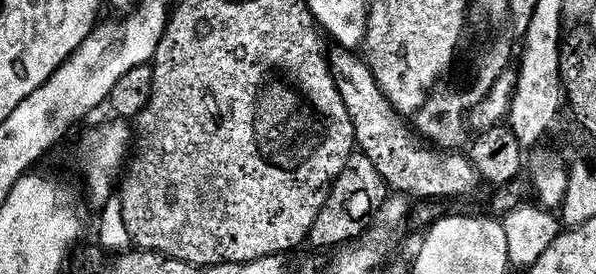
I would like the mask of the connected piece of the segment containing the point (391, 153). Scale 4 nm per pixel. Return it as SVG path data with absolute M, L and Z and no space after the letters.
M332 49L327 52L328 64L338 85L338 93L346 105L346 113L350 113L359 154L365 155L378 169L385 185L393 192L416 201L464 199L482 187L480 175L467 154L445 153L417 138L413 128L404 124L407 123L405 116L396 112L394 105L390 105L380 91L367 58L360 56L359 59L356 55L359 54L352 49Z

